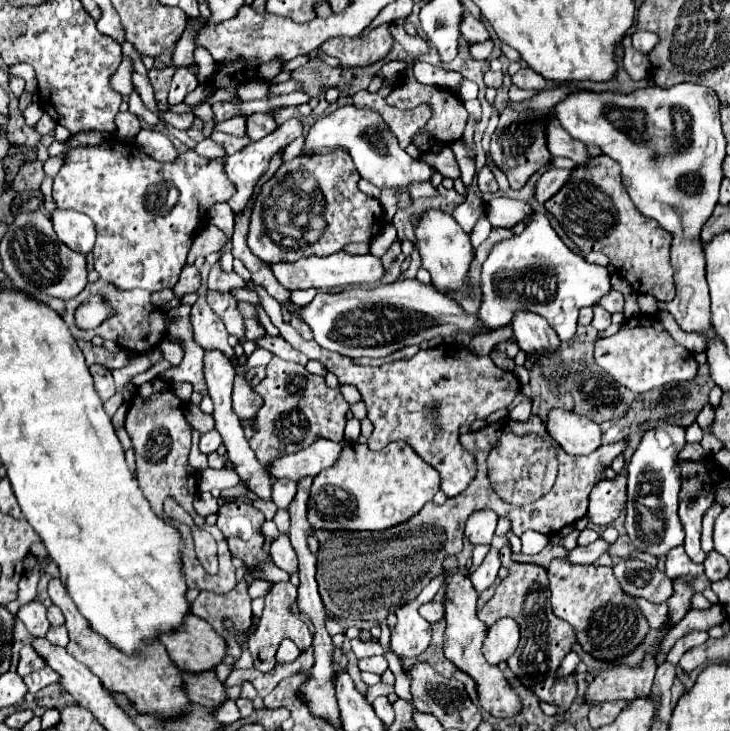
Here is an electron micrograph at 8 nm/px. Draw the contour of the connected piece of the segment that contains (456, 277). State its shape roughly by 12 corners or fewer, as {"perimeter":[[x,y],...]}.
{"perimeter":[[439,208],[415,220],[431,282],[467,292],[469,234]]}

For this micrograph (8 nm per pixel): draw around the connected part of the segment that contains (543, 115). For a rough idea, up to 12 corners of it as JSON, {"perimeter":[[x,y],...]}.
{"perimeter":[[621,68],[609,82],[571,82],[501,110],[491,158],[513,190],[549,166],[545,124],[575,90],[651,86]]}

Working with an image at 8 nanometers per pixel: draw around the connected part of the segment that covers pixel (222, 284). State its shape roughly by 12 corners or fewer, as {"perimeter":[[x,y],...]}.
{"perimeter":[[217,261],[208,276],[208,292],[229,292],[247,284]]}

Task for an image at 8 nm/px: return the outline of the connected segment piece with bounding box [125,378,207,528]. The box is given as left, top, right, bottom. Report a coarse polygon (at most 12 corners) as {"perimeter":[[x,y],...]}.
{"perimeter":[[161,378],[127,412],[137,480],[157,514],[173,496],[193,508],[185,404]]}

